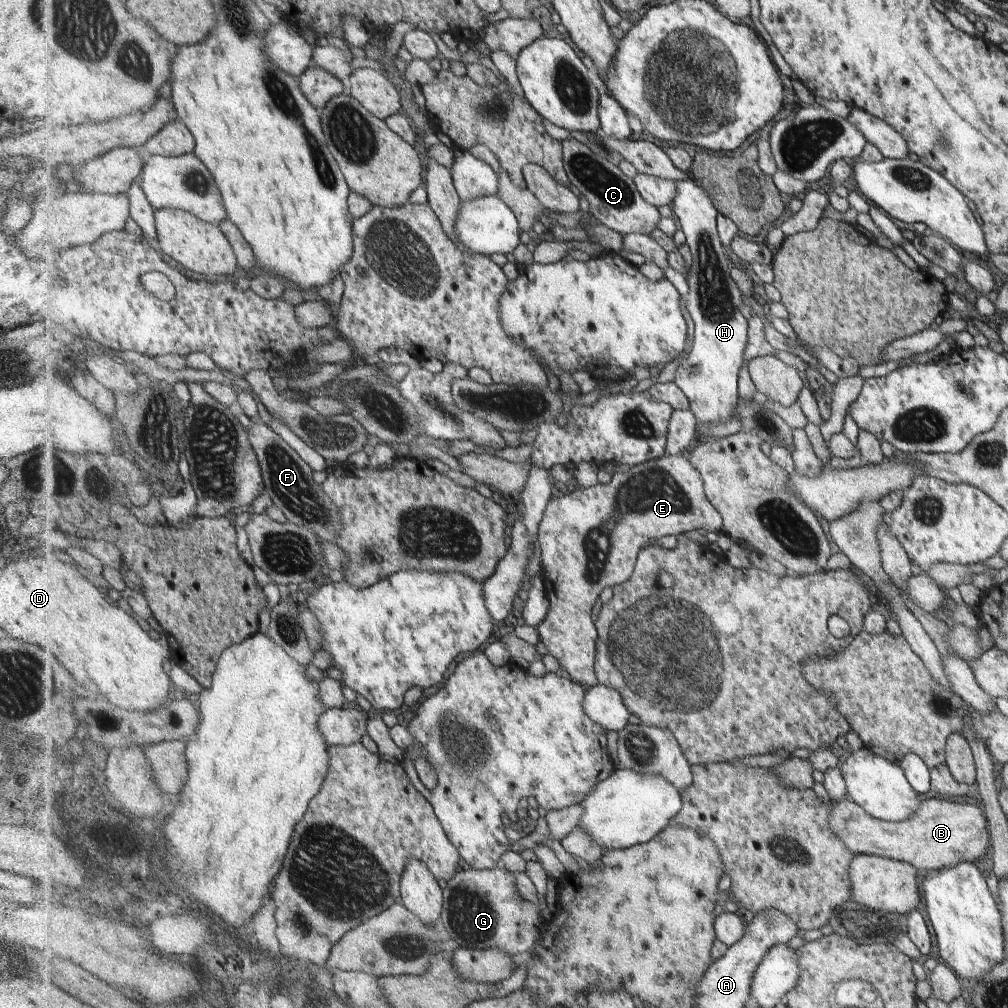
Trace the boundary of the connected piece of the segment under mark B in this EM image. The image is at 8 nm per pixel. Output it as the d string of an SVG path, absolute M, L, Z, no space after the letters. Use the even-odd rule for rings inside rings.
M850 798L836 802L831 808L831 830L857 855L877 855L901 860L921 872L941 870L958 862L984 863L985 850L990 845L987 820L981 806L929 798L919 802L919 808L902 821L887 821L871 816L863 806Z

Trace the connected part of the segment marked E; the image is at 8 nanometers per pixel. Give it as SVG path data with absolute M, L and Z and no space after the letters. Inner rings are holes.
M687 454L663 455L612 477L609 484L597 483L588 488L573 487L559 498L549 501L538 538L542 549L543 577L550 600L550 609L545 620L538 626L540 642L555 657L571 679L583 684L585 689L599 683L596 674L596 650L599 640L598 628L591 618L593 604L597 604L605 588L627 582L635 572L640 550L650 542L669 535L681 535L689 530L721 532L723 518L717 508L705 496L701 472L691 464Z

